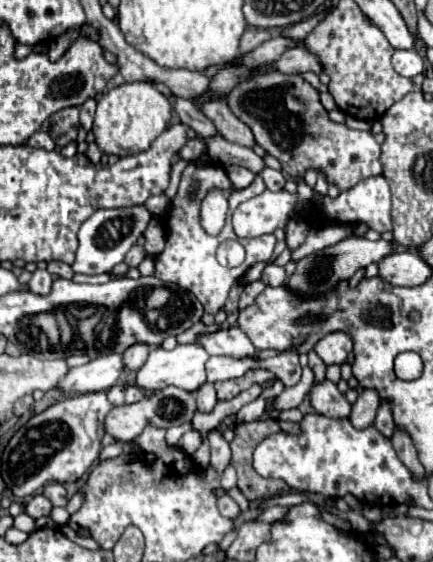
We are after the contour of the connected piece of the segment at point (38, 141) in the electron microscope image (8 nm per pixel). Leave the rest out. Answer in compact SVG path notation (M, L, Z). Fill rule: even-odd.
M36 131L34 135L30 135L30 139L28 139L26 143L28 143L30 147L42 147L42 149L46 149L46 151L54 149L54 143L52 143L50 135L44 133L44 131Z

